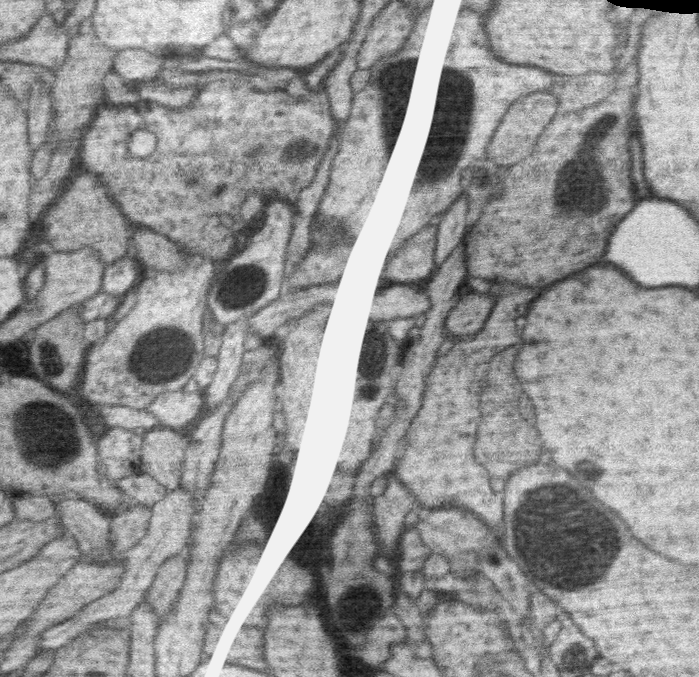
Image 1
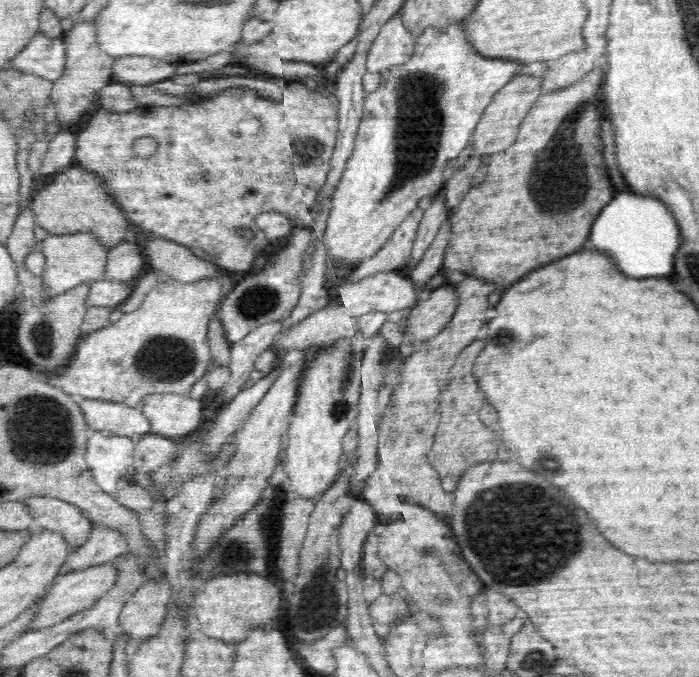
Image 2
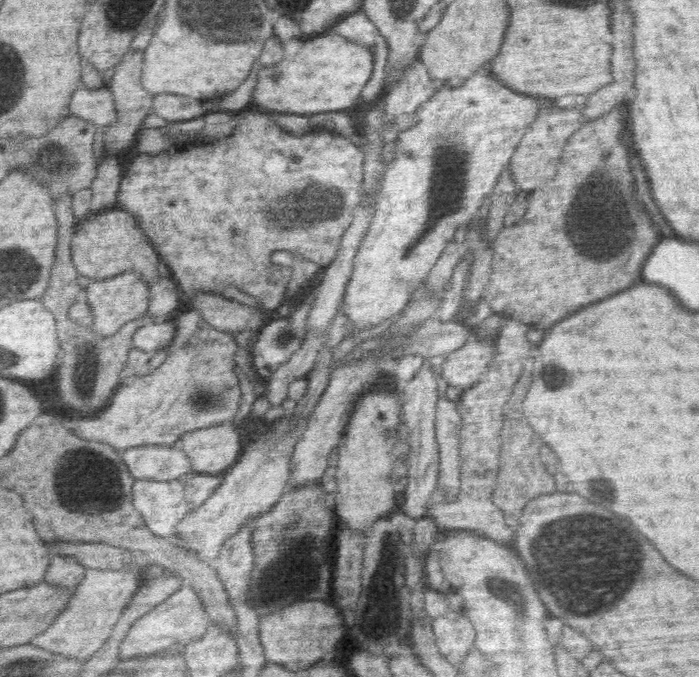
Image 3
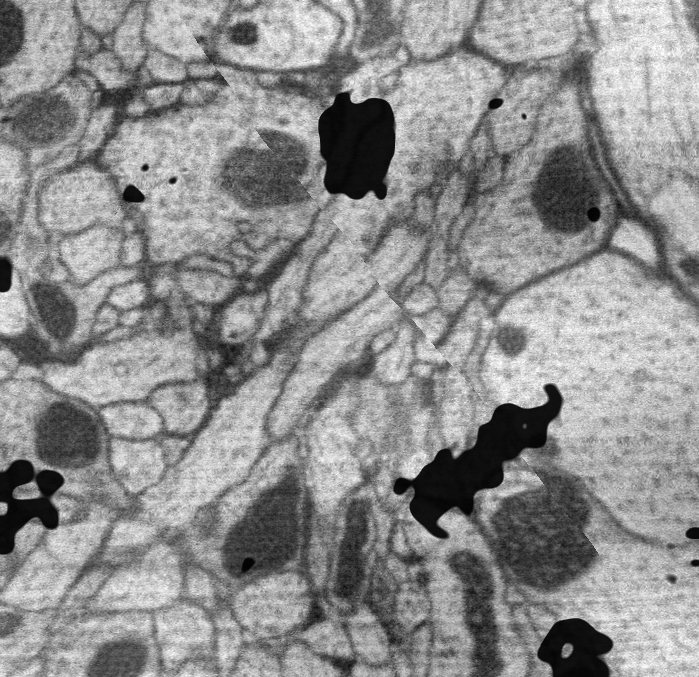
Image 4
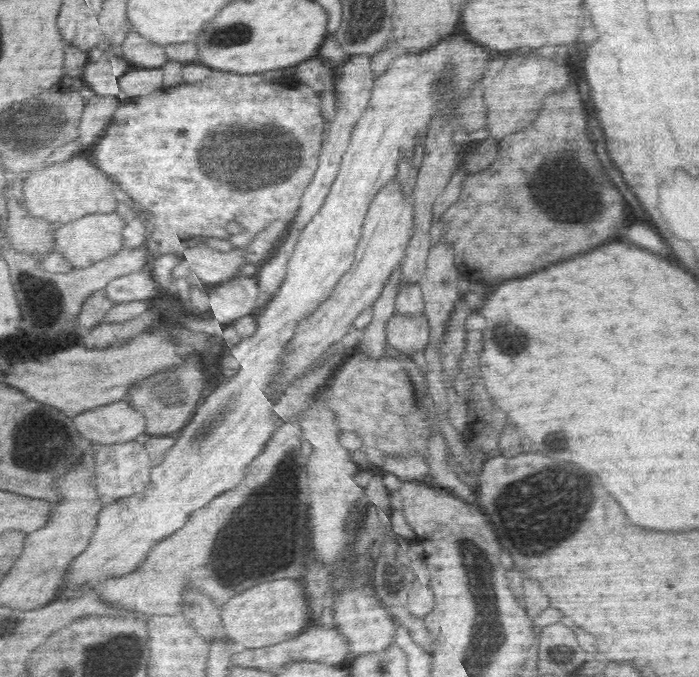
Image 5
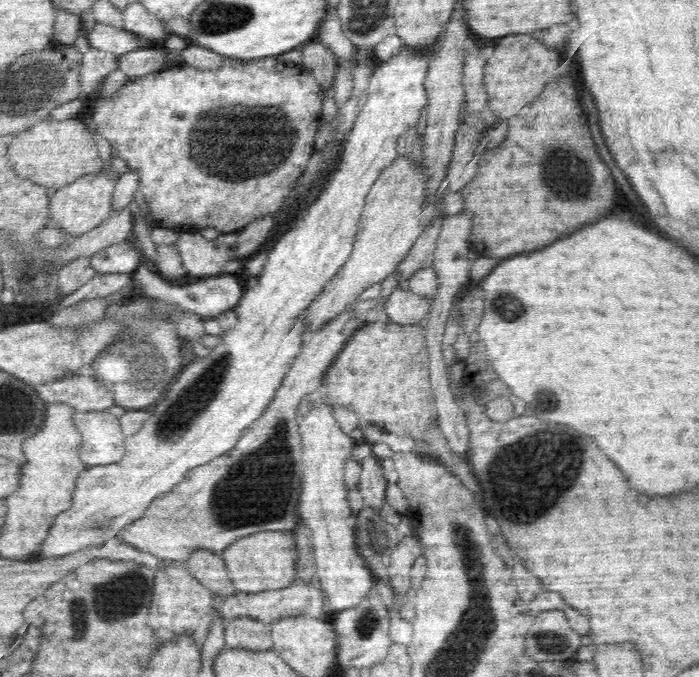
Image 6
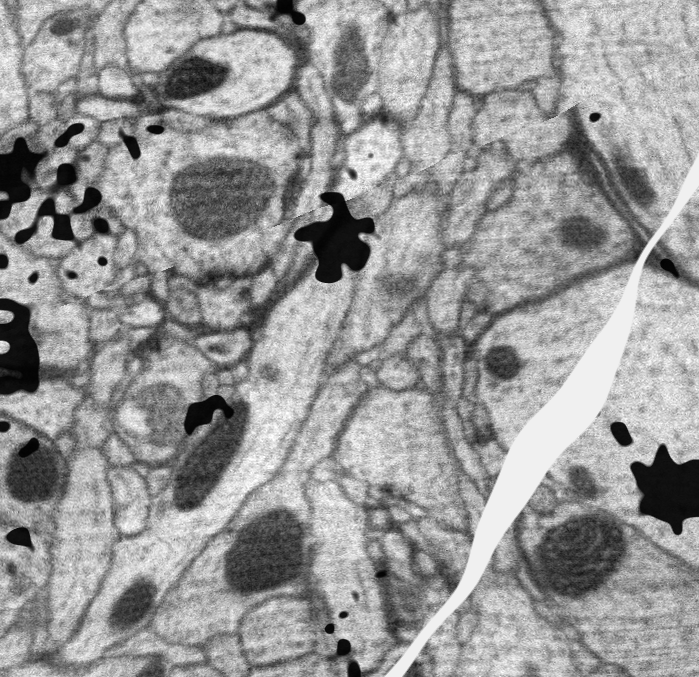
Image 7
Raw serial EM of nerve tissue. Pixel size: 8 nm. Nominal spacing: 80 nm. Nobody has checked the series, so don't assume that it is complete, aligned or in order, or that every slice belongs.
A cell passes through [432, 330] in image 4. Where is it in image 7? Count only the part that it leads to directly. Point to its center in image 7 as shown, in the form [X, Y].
[398, 373]

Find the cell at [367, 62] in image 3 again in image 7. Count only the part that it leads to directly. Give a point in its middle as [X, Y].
[229, 76]

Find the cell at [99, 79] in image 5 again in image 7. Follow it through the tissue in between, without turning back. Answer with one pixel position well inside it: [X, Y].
[103, 109]

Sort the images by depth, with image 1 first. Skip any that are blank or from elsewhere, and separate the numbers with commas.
1, 2, 3, 4, 5, 6, 7

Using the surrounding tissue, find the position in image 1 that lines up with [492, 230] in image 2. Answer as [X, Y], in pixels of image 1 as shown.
[511, 242]

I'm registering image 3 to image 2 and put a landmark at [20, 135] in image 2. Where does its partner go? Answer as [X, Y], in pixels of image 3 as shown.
[64, 183]

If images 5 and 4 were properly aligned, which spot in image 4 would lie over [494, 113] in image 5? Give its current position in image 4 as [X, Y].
[502, 129]

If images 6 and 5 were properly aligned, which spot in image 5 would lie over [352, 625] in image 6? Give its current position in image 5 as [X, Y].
[370, 667]

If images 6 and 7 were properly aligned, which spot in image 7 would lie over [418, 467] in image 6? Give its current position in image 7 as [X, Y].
[442, 531]

